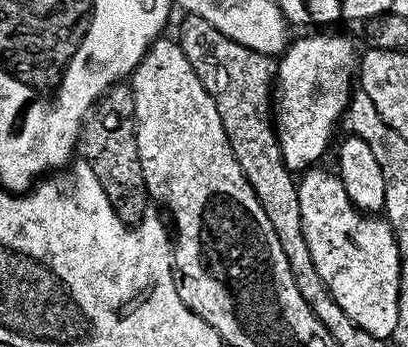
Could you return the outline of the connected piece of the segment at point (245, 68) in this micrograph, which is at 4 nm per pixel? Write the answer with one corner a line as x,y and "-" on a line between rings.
193,16
183,19
180,45
184,56
188,56
188,64
192,64
196,76
200,76
204,88
212,96
220,112
224,132
228,132
232,152
248,184
256,192
268,220
272,220
276,236
280,236
280,248
284,248
284,256
288,256
288,264
300,288
300,296
304,296
314,315
323,324
334,326
336,320
344,317
346,313
330,295
330,289
324,284
320,272
316,272
316,264
312,260
312,252
304,236
298,182
286,166
282,146
278,143
277,129
272,125
272,99
276,94
275,59
268,54
245,50
231,38
225,38
220,31
212,28
212,24
204,20

